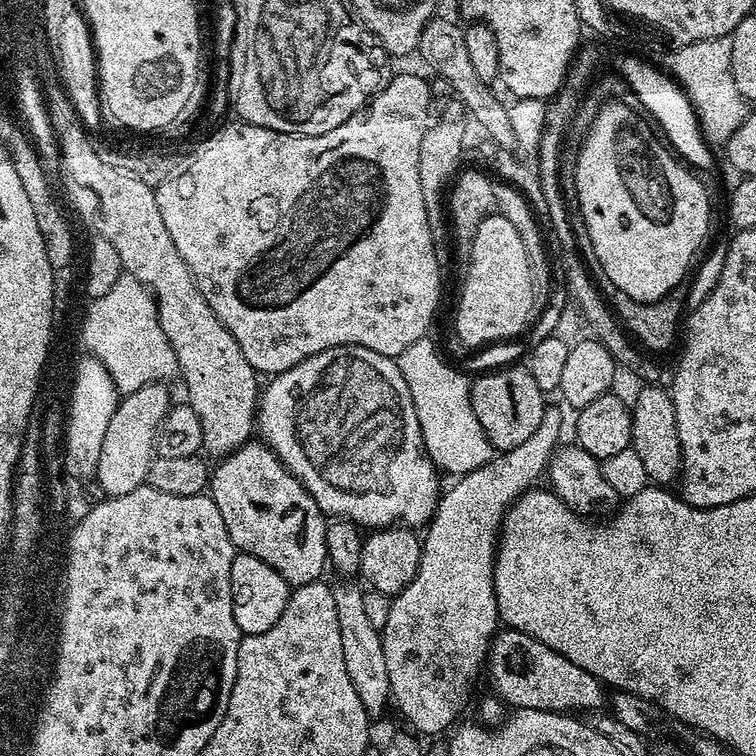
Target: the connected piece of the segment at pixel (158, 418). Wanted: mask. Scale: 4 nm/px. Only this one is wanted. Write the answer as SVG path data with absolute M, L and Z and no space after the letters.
M163 383L147 384L138 390L127 393L117 403L114 418L110 418L110 426L106 438L102 442L102 454L98 454L98 470L95 483L100 483L105 497L130 494L130 490L139 488L148 479L148 471L156 452L156 441L160 424L166 418L170 407L168 392Z

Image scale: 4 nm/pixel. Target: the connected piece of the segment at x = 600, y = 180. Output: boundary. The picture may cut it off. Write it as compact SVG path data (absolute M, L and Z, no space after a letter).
M621 102L605 103L580 146L576 176L579 219L586 226L598 262L602 262L603 279L643 304L662 300L685 283L684 275L708 236L710 212L709 196L695 171L681 163L652 130L653 125L637 109Z

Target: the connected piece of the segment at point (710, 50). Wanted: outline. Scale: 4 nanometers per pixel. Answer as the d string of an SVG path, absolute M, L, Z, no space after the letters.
M727 36L717 40L699 40L675 49L672 56L671 75L688 96L700 122L703 137L712 146L727 145L728 139L742 126L750 111L749 101L738 94L734 86L734 74L730 74L731 39Z

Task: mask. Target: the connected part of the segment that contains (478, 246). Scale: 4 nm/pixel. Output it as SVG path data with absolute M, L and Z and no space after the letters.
M497 214L486 217L482 226L478 226L478 234L474 234L474 242L470 254L466 257L466 264L468 273L464 276L464 285L460 288L460 301L456 304L457 338L470 348L468 350L476 350L497 341L511 341L519 337L519 332L528 324L528 315L533 315L534 309L526 247L522 244L521 235L514 230L513 223Z

